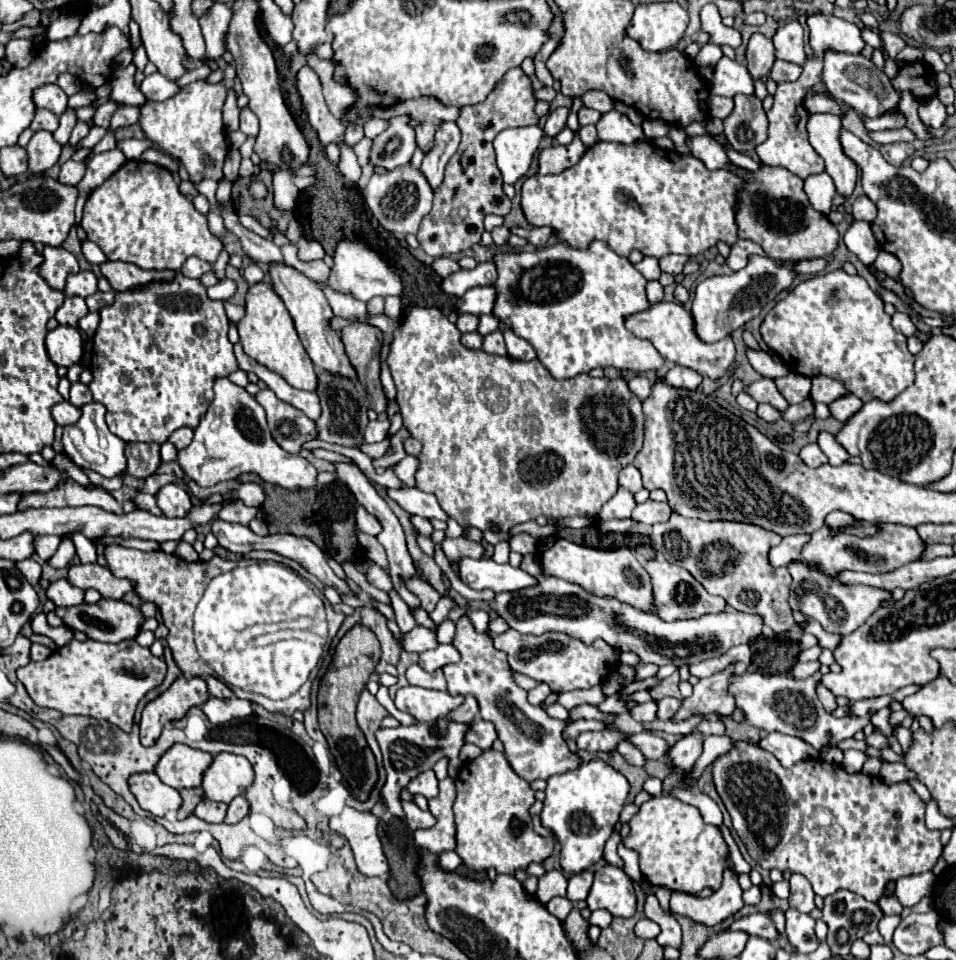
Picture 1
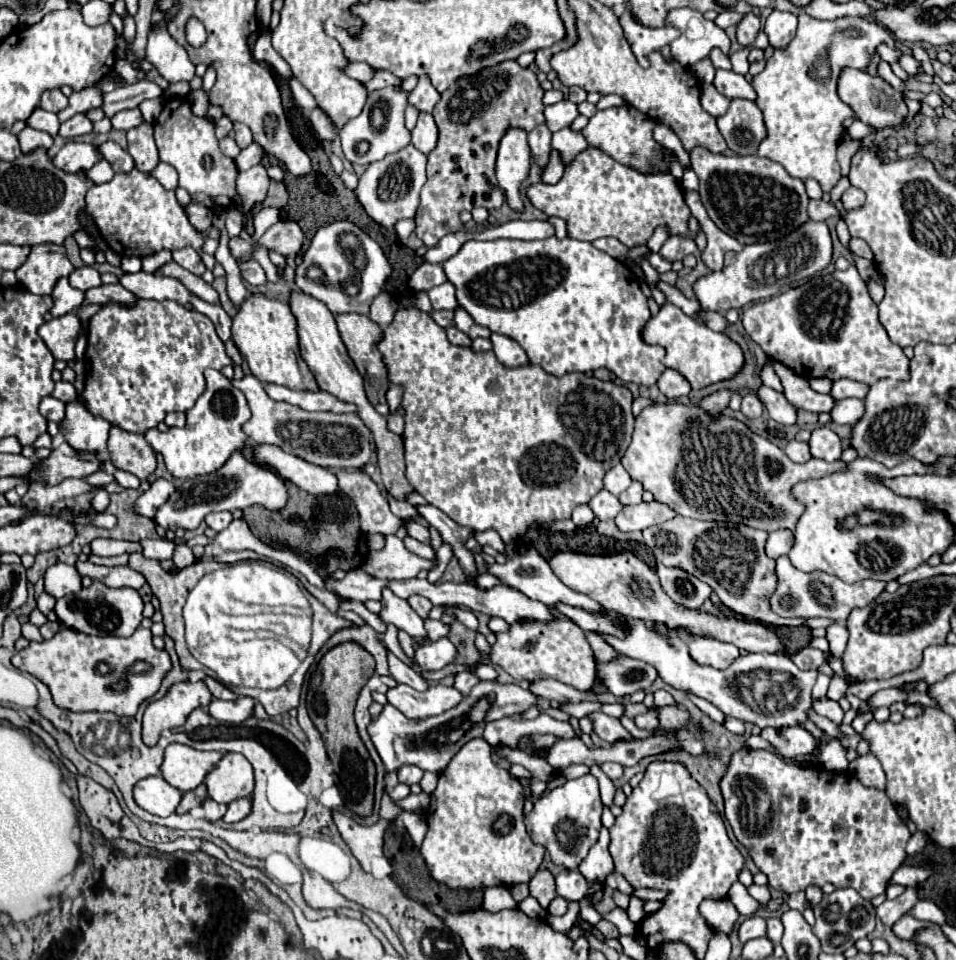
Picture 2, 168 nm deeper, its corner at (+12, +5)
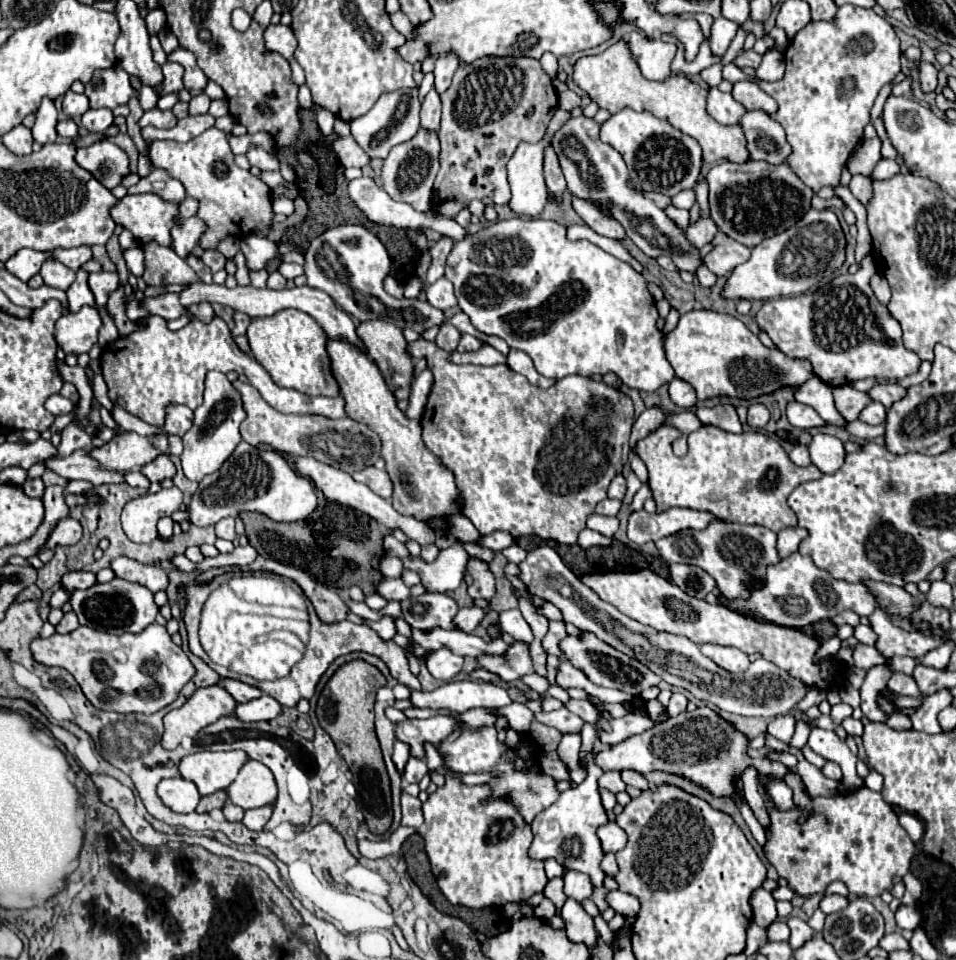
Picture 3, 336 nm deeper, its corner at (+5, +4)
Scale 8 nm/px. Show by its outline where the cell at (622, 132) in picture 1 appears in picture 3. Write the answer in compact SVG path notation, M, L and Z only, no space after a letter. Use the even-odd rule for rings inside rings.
M623 108L601 124L601 138L623 156L631 180L643 190L675 196L685 188L693 188L701 172L699 142L681 130L675 130L667 120L655 118L651 112Z

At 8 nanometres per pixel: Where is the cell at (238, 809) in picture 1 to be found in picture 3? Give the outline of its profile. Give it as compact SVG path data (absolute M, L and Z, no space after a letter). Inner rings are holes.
M261 806L261 808L245 810L245 816L243 816L241 822L243 822L249 830L261 830L269 818L271 818L271 806Z

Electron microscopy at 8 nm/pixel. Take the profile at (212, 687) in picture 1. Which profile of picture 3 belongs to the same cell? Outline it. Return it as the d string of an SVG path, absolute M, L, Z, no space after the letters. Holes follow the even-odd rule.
M223 680L223 688L235 698L235 702L249 702L253 698L259 698L263 692L257 690L255 686L243 684L239 680Z

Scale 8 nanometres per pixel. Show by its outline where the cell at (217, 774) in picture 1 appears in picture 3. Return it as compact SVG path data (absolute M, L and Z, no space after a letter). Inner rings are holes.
M247 760L227 788L227 798L243 810L273 804L277 798L277 784L271 770L257 760Z

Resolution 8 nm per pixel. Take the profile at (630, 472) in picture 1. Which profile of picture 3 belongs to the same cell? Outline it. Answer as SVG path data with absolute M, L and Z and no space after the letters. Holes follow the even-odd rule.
M617 474L613 480L611 480L611 486L609 486L609 498L617 498L617 500L621 500L623 496L625 496L625 492L627 492L627 484L625 484L625 478L623 478L623 474Z

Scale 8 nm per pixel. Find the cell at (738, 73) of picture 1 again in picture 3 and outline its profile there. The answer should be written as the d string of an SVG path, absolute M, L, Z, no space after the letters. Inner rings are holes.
M749 80L735 82L731 94L747 110L765 110L767 114L773 114L777 110L777 102L769 94L765 94L757 84L753 84Z

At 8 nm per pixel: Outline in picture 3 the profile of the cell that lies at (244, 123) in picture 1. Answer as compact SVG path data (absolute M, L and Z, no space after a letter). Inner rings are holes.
M251 146L247 152L247 158L253 166L257 166L259 170L279 170L279 160L273 156L269 156L269 152L265 152L259 146Z

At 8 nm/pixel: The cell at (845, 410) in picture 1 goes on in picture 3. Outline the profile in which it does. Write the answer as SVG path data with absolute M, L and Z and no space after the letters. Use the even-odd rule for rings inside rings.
M871 402L871 406L863 408L863 414L859 414L859 420L865 424L883 424L885 412L887 408L881 402Z

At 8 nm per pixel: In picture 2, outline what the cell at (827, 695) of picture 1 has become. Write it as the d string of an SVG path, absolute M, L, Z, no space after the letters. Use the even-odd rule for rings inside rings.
M828 697L814 701L812 707L814 707L814 711L816 711L818 715L828 717L828 719L834 721L834 723L842 723L842 719L844 719L844 711L840 709L840 705L838 705L836 701L830 701Z

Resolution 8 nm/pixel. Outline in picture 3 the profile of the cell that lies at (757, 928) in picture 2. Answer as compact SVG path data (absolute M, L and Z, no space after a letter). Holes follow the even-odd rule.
M775 920L769 928L767 928L767 940L787 940L789 938L789 928L785 920Z

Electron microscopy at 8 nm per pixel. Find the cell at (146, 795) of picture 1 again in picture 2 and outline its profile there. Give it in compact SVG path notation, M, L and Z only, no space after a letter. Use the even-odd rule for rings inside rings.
M146 777L144 781L136 783L134 801L152 815L168 817L182 801L182 791L172 787L162 777Z

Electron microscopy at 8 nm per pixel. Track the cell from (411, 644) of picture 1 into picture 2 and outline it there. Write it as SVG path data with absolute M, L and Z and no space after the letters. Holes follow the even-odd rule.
M428 619L424 625L428 629L428 643L438 641L440 637L446 637L448 631L450 631L450 625L446 625L442 621L434 621L434 619Z

